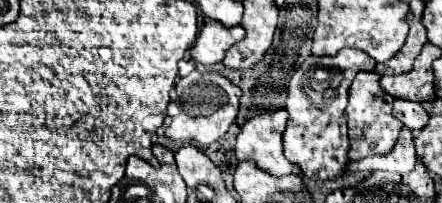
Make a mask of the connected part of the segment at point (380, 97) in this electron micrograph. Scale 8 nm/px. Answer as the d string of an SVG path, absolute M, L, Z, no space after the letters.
M370 71L370 73L360 73L352 81L350 87L350 101L346 107L346 121L348 121L348 139L350 139L350 149L348 149L348 161L358 161L362 157L370 155L388 155L394 149L394 143L398 139L398 133L402 129L402 123L392 117L392 97L386 95L380 87L380 75Z

